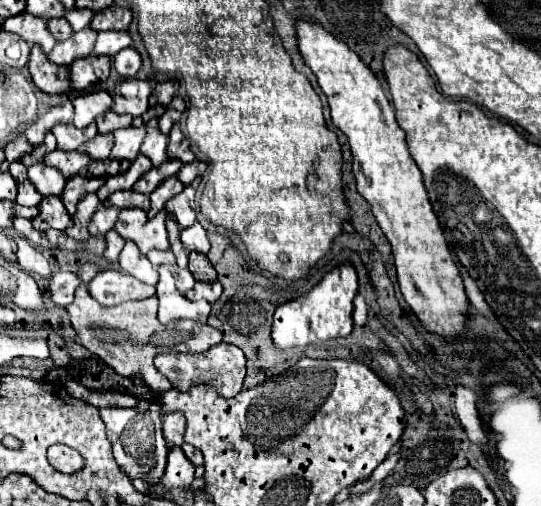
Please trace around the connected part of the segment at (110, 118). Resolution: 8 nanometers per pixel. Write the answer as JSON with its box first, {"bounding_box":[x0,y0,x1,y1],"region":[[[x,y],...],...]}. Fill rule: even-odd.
{"bounding_box":[97,111,133,133],"region":[[[109,111],[101,119],[97,119],[97,129],[99,129],[99,133],[113,133],[117,129],[131,127],[131,121],[133,121],[131,115],[115,115],[113,111]]]}

